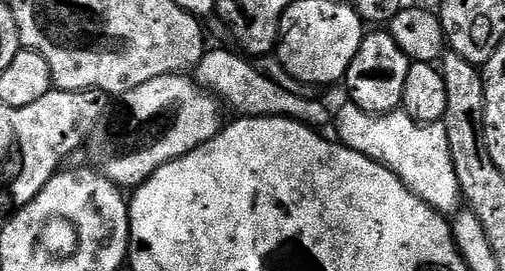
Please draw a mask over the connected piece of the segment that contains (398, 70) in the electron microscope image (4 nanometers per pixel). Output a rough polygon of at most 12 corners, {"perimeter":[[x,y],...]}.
{"perimeter":[[367,31],[344,77],[366,112],[403,107],[412,61],[389,31]]}

